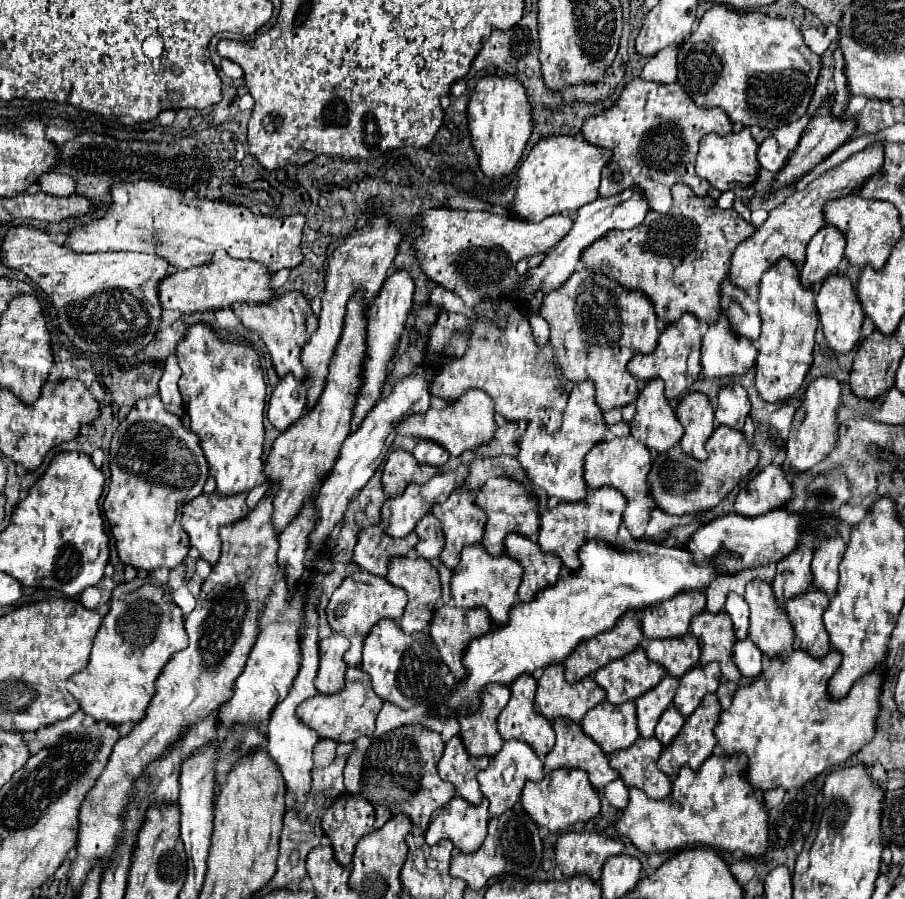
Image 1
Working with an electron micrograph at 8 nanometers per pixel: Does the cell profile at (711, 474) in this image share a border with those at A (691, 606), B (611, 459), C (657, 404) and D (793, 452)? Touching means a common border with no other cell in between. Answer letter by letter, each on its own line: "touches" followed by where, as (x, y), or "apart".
A: apart
B: touches (650, 483)
C: touches (666, 451)
D: apart

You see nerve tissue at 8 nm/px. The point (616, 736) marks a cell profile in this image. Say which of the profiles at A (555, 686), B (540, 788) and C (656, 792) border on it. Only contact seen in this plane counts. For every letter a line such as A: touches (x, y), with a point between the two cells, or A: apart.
A: touches (590, 709)
B: apart
C: touches (625, 748)

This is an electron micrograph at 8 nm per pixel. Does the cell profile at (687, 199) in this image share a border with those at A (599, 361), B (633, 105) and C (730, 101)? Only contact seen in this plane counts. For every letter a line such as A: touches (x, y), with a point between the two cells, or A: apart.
A: touches (626, 288)
B: touches (672, 197)
C: apart

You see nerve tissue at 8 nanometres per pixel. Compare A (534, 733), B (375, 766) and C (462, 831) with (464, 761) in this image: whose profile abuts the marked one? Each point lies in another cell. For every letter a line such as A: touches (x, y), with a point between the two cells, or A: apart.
A: apart
B: touches (439, 774)
C: touches (468, 801)

